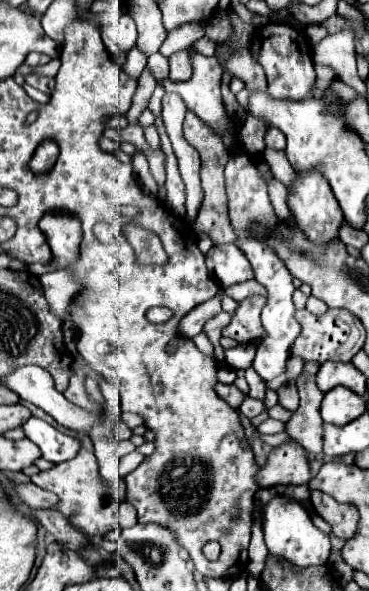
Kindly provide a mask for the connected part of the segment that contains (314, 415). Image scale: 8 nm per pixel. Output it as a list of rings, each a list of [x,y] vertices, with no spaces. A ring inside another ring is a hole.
[[[297,378],[299,386],[299,408],[287,422],[287,434],[297,440],[307,452],[321,454],[323,452],[323,420],[319,416],[319,404],[323,400],[323,392],[317,388],[315,378]]]

